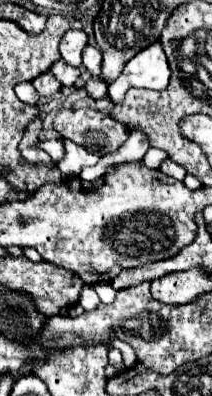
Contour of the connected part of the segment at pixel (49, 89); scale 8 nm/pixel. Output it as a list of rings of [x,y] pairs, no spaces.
[[[43,73],[43,75],[35,77],[31,83],[33,83],[35,89],[39,91],[39,95],[43,95],[43,97],[53,97],[53,95],[59,93],[61,87],[63,87],[63,85],[53,77],[53,73]]]

